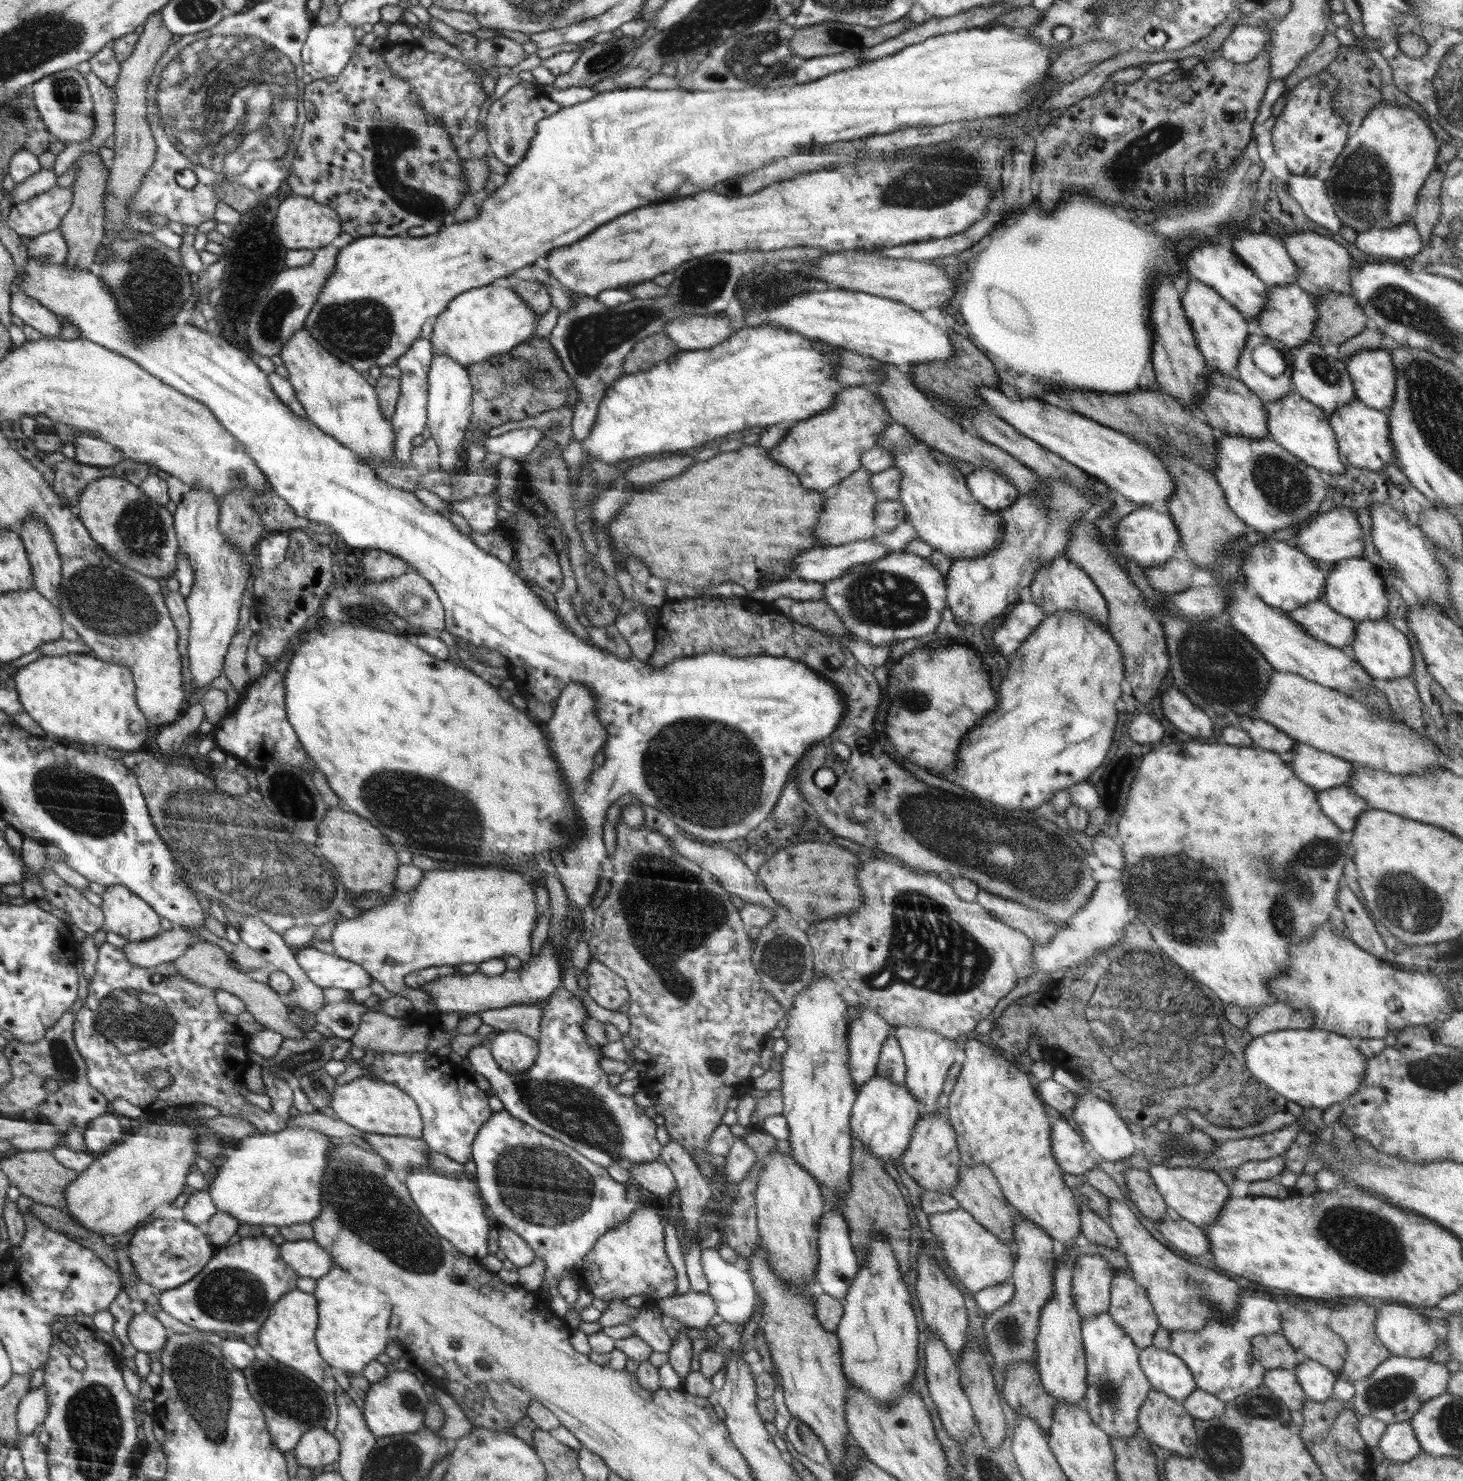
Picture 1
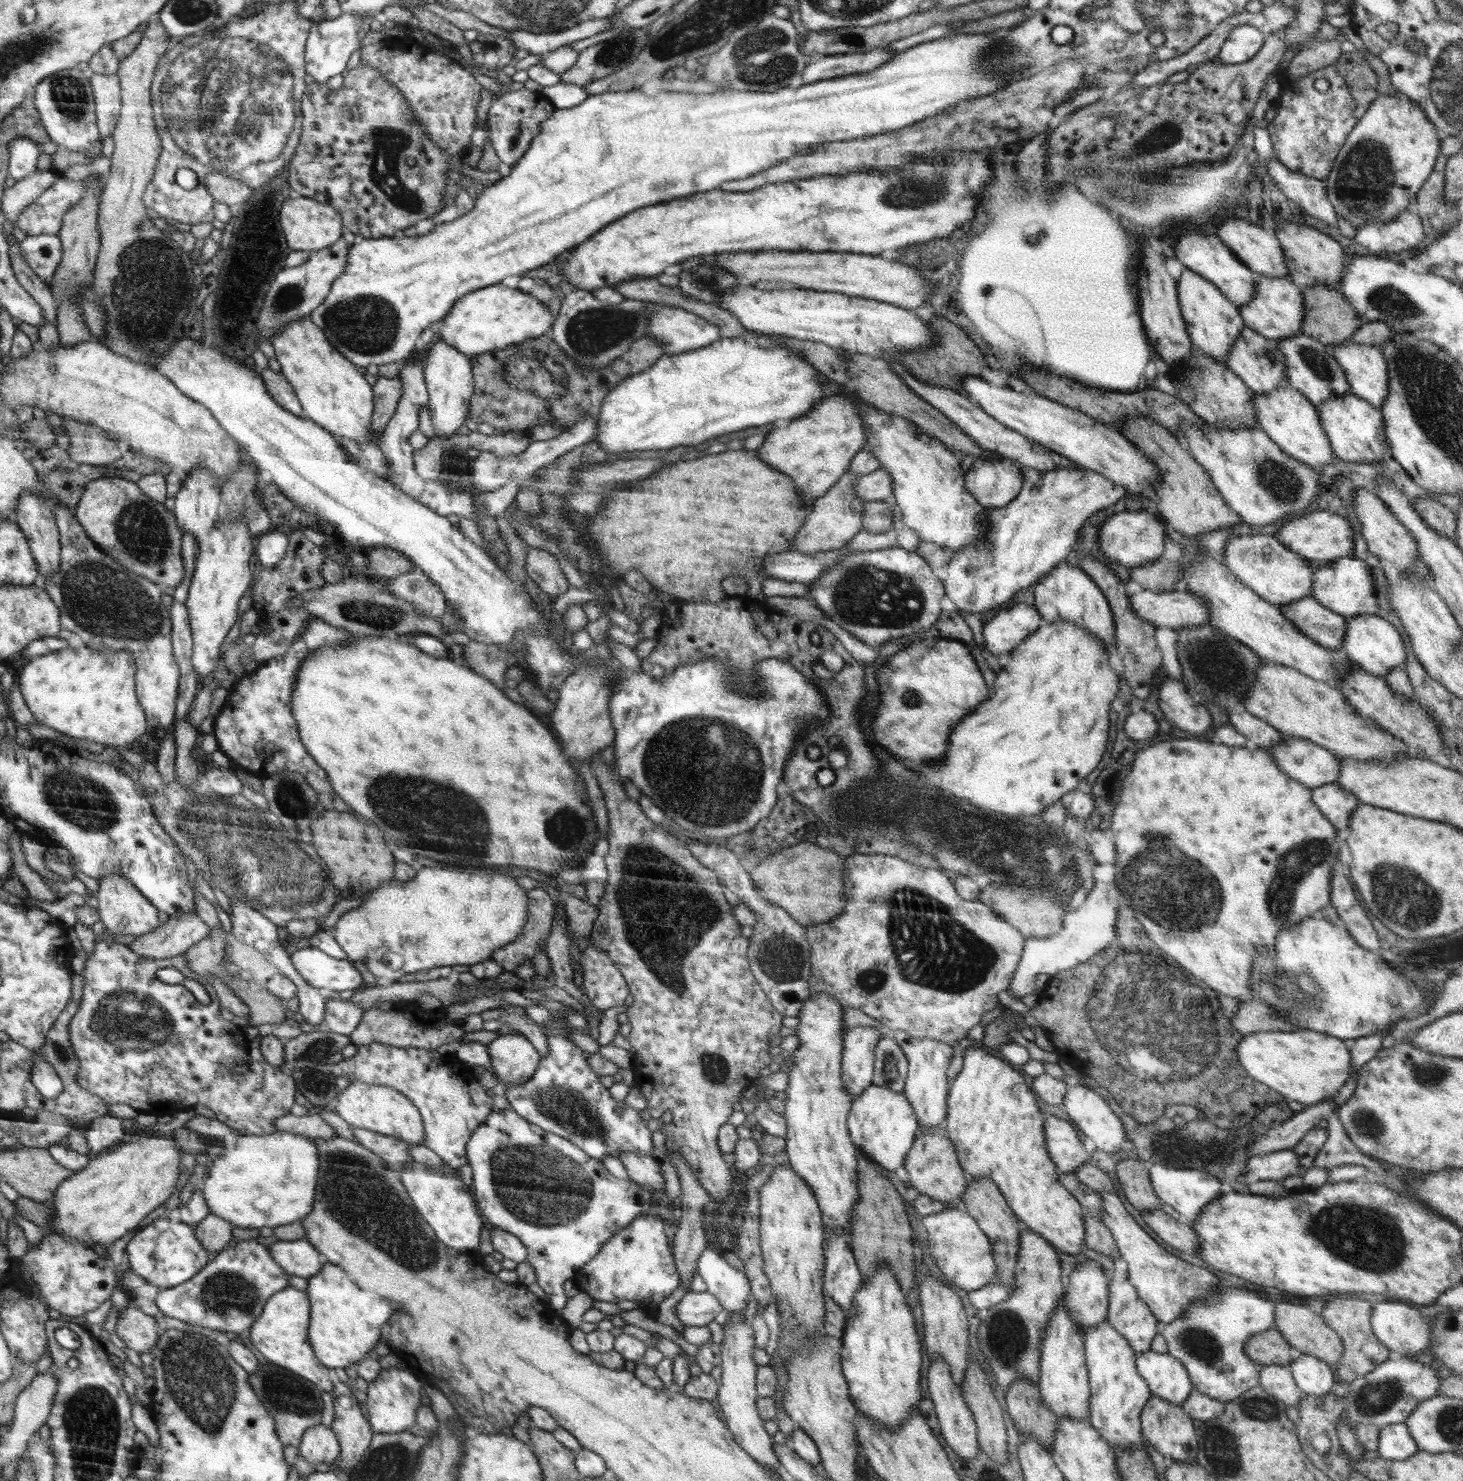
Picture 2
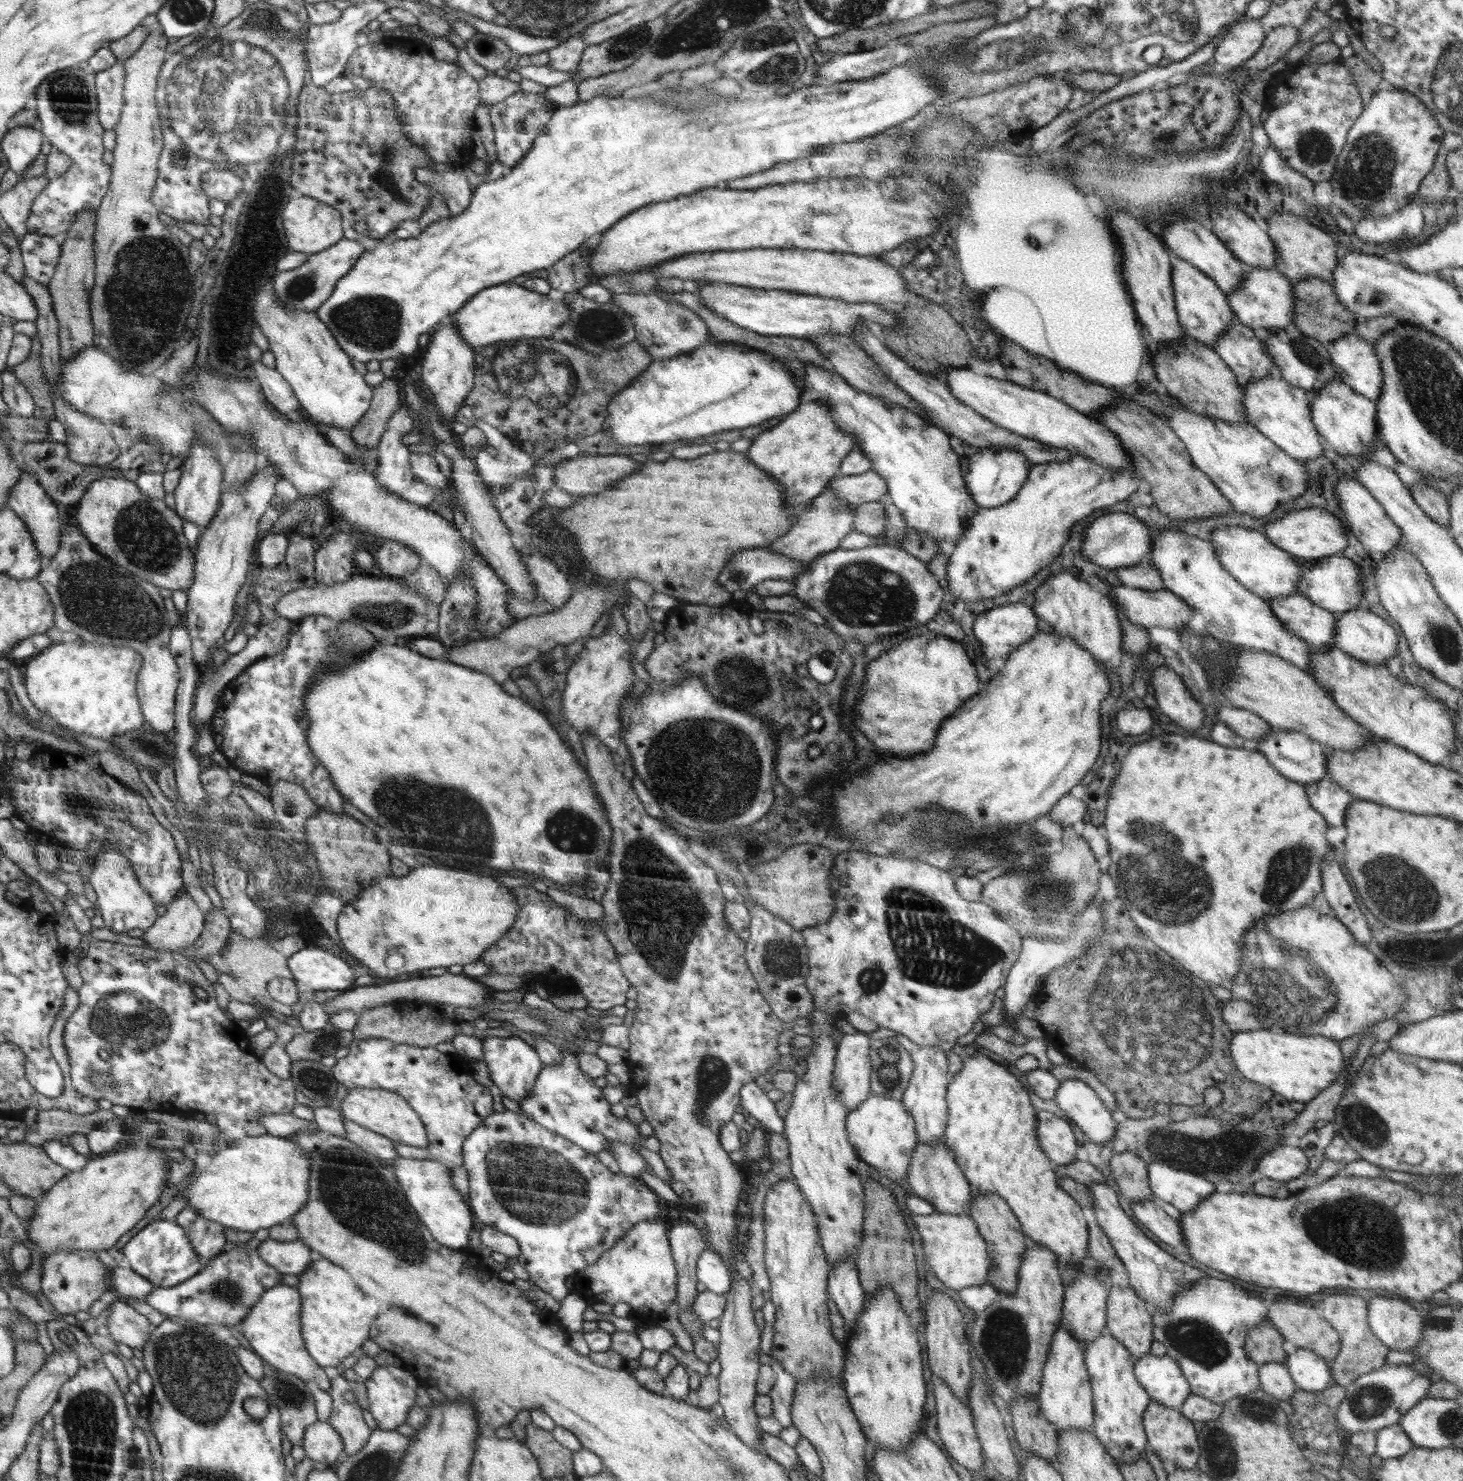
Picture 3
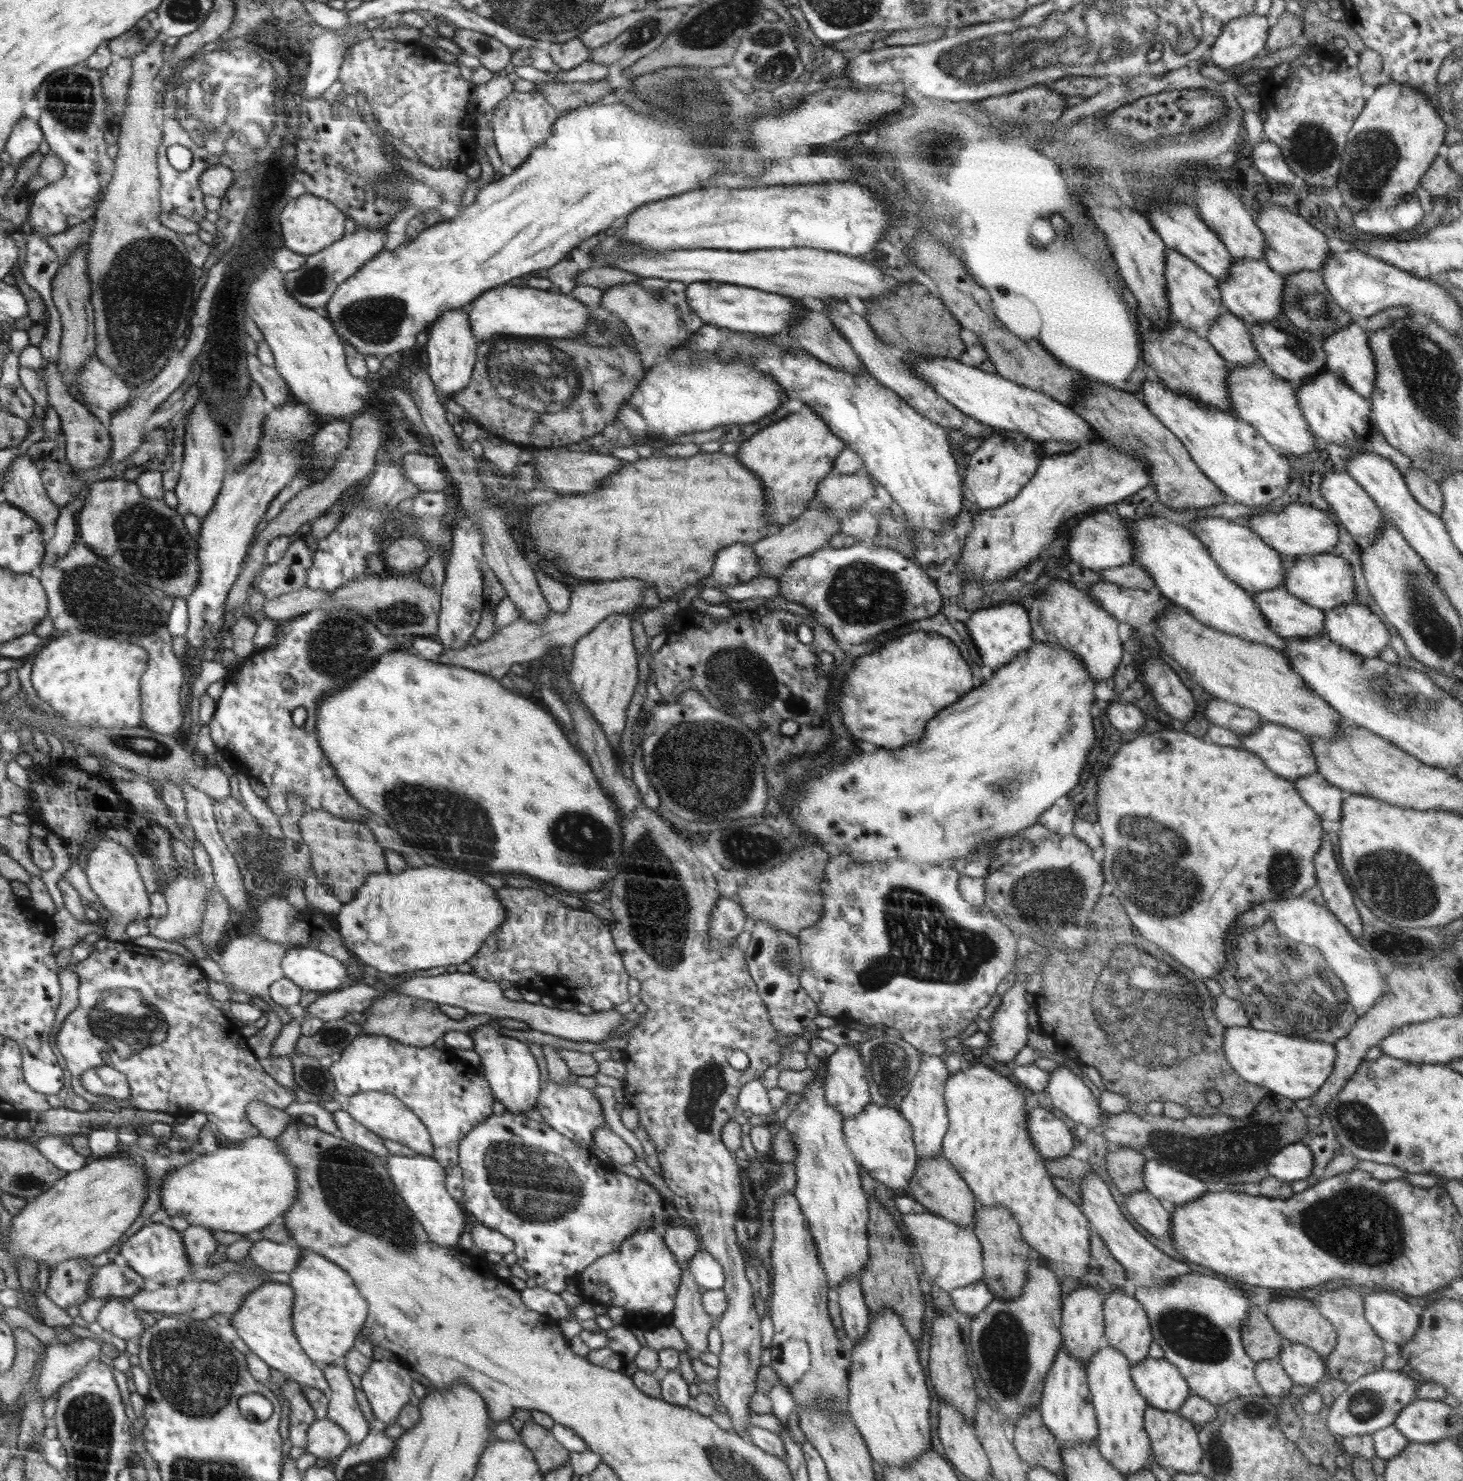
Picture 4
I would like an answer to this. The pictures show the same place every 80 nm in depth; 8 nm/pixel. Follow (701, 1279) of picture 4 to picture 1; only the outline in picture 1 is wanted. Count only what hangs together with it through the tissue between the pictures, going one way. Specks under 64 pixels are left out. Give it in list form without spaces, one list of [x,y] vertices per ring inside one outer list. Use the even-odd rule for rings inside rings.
[[[718,1247],[701,1250],[702,1271],[708,1281],[708,1294],[714,1299],[717,1306],[717,1314],[725,1321],[732,1324],[745,1324],[751,1320],[751,1316],[757,1305],[757,1294],[750,1274],[742,1264],[732,1265],[725,1262],[718,1254]]]

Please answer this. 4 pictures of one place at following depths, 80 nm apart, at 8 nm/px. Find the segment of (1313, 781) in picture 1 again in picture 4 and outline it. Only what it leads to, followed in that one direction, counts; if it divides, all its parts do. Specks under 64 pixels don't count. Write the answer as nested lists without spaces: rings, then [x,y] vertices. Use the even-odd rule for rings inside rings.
[[[1264,721],[1258,730],[1247,735],[1240,735],[1240,737],[1241,746],[1257,754],[1272,772],[1279,774],[1285,779],[1293,781],[1312,773],[1318,773],[1316,759],[1311,749],[1311,739],[1302,732],[1280,724]]]

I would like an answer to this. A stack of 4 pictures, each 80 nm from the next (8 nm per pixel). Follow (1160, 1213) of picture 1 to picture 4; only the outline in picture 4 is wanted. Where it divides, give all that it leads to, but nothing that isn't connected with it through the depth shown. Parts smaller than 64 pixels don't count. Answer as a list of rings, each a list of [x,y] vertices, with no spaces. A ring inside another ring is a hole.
[[[1119,1147],[1116,1152],[1108,1152],[1104,1160],[1110,1180],[1120,1193],[1126,1196],[1146,1190],[1142,1174],[1147,1161],[1140,1152]]]

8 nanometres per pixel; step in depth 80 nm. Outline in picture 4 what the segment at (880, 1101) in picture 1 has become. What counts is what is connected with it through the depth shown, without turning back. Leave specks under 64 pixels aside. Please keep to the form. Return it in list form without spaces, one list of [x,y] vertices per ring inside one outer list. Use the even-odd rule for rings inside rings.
[[[871,1102],[856,1116],[845,1119],[843,1132],[846,1147],[854,1155],[858,1167],[864,1168],[870,1178],[886,1184],[886,1187],[898,1193],[907,1192],[916,1171],[918,1157],[910,1122],[901,1115],[897,1107]]]

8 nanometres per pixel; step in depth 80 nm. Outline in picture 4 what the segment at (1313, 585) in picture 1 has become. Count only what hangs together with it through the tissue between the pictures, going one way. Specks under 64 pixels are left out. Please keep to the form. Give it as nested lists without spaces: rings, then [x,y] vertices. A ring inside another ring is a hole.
[[[1206,517],[1190,521],[1189,530],[1206,545],[1212,560],[1222,569],[1222,572],[1250,593],[1282,587],[1285,572],[1293,567],[1294,556],[1282,555],[1270,548],[1270,545],[1252,532],[1246,524],[1241,525],[1220,517]]]

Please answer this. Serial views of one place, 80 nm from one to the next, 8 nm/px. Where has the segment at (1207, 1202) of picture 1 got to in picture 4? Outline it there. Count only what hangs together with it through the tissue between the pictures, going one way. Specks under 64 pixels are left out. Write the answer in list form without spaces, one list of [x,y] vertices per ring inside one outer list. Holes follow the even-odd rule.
[[[1146,1162],[1142,1174],[1146,1191],[1175,1206],[1182,1206],[1202,1198],[1208,1192],[1206,1182],[1174,1169],[1166,1162]]]

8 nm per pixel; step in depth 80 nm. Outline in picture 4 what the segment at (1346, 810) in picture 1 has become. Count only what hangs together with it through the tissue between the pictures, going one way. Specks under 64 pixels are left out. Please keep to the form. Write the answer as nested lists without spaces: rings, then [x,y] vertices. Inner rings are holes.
[[[1312,773],[1292,782],[1298,789],[1302,800],[1314,812],[1338,824],[1342,816],[1342,803],[1347,796],[1350,796],[1350,792],[1330,785],[1320,773]]]

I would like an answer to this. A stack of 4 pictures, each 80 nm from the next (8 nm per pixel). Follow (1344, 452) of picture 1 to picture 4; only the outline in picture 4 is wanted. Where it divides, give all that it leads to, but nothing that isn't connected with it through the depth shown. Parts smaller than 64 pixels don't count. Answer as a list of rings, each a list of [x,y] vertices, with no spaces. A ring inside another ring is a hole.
[[[1328,370],[1321,375],[1316,375],[1308,383],[1297,386],[1297,401],[1304,420],[1320,439],[1324,439],[1327,443],[1339,444],[1346,449],[1364,449],[1362,442],[1371,427],[1370,401],[1366,403],[1364,397],[1354,392],[1354,389],[1348,386],[1337,373]]]

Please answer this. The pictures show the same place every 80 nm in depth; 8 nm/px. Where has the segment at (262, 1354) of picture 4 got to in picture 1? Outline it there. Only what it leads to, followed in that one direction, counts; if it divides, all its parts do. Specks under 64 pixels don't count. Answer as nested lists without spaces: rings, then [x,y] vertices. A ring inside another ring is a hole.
[[[294,1289],[282,1295],[278,1304],[274,1303],[274,1312],[269,1312],[270,1320],[262,1323],[261,1330],[257,1332],[258,1349],[266,1352],[272,1358],[284,1365],[299,1370],[313,1380],[317,1387],[323,1388],[327,1393],[336,1393],[337,1371],[322,1360],[318,1352],[314,1337],[318,1326],[317,1300],[313,1293]]]

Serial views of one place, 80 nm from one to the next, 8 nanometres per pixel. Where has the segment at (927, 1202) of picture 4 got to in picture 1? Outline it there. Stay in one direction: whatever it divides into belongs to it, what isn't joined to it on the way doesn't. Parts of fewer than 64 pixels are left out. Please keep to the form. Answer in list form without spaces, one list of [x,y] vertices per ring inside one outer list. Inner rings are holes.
[[[947,1098],[939,1099],[939,1112],[935,1114],[922,1114],[912,1129],[912,1137],[908,1148],[904,1151],[900,1162],[904,1171],[918,1182],[925,1191],[938,1192],[944,1195],[952,1195],[952,1189],[959,1181],[958,1170],[961,1168],[960,1154],[956,1134],[950,1123],[940,1119],[944,1114],[949,1101]]]

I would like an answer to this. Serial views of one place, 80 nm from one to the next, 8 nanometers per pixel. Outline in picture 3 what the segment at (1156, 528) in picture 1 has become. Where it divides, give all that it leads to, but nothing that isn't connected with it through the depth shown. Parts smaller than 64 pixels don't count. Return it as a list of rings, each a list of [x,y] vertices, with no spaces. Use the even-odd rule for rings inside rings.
[[[1125,512],[1108,513],[1095,518],[1084,530],[1079,551],[1081,556],[1104,568],[1129,567],[1148,561],[1154,530],[1148,528],[1137,516]]]

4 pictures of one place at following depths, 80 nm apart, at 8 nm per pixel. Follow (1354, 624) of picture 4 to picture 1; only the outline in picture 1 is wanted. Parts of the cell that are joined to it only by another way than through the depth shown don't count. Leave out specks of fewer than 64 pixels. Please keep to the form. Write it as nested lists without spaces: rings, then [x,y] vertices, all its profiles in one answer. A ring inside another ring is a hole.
[[[1382,619],[1356,623],[1352,646],[1348,647],[1348,651],[1374,680],[1386,682],[1411,676],[1414,672],[1414,660],[1408,636]]]

